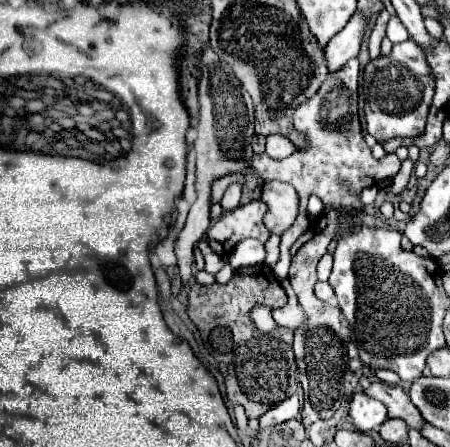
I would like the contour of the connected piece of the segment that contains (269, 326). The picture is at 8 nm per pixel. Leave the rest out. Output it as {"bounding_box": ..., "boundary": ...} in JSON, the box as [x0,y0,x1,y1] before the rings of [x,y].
{"bounding_box":[251,306,273,332],"boundary":[[[255,306],[253,310],[251,310],[251,322],[255,324],[255,328],[257,330],[261,330],[261,332],[273,332],[273,314],[271,314],[271,308],[269,306]]]}

